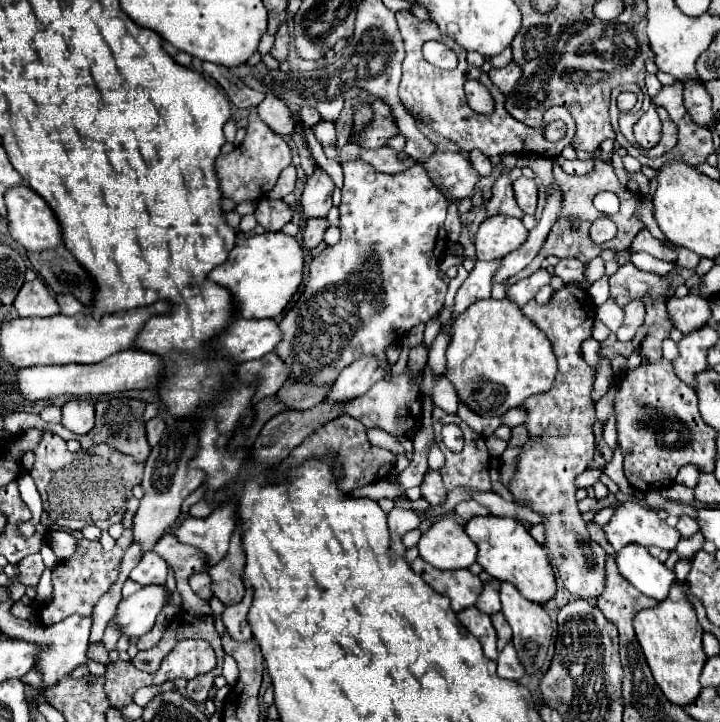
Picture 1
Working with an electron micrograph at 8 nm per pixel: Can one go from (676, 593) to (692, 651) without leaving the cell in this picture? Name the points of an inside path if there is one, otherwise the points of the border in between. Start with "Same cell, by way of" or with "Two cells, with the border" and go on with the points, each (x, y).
Same cell, by way of (682, 605)

